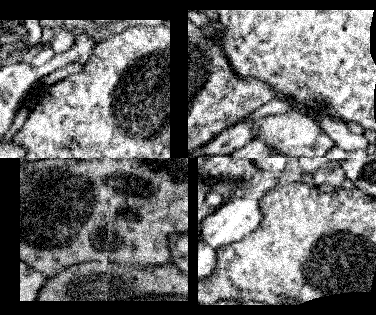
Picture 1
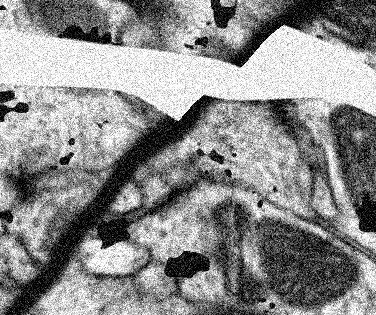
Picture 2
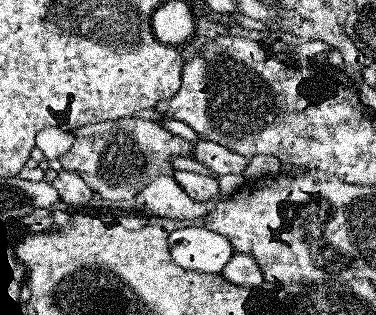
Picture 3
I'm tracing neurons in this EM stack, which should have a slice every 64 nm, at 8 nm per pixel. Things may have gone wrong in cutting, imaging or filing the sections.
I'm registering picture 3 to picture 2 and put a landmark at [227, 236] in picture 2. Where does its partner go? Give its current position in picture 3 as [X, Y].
[309, 224]

